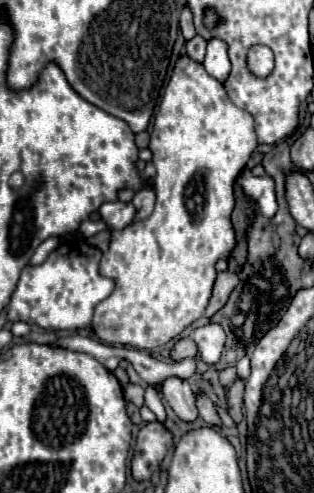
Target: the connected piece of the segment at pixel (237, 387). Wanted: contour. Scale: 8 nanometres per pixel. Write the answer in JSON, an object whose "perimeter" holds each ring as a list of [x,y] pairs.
{"perimeter":[[[236,380],[228,390],[228,414],[234,422],[242,420],[242,394],[244,394],[244,382]]]}

